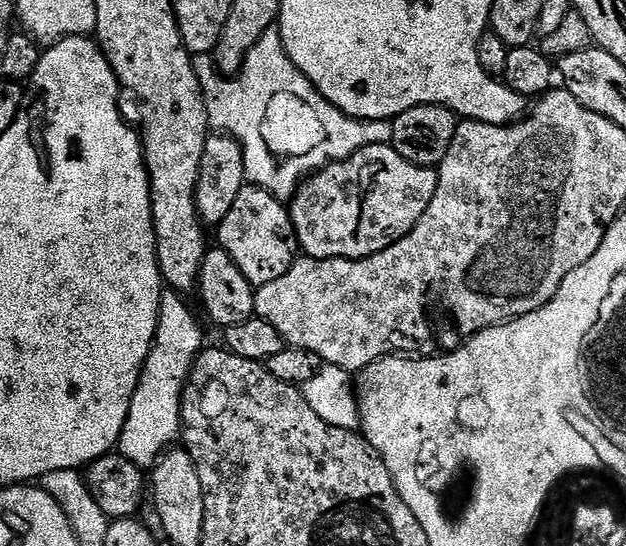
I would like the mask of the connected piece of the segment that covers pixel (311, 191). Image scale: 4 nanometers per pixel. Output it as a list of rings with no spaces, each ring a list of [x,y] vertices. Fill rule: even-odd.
[[[392,144],[383,146],[368,146],[359,152],[355,152],[350,158],[343,159],[342,162],[331,162],[317,173],[308,175],[301,184],[301,189],[293,195],[291,199],[291,213],[293,216],[293,227],[297,233],[297,245],[303,251],[304,257],[307,258],[370,258],[379,252],[383,252],[387,248],[391,248],[399,240],[403,240],[403,236],[407,236],[411,232],[411,228],[415,228],[415,224],[419,224],[419,220],[423,216],[423,212],[427,212],[427,204],[431,204],[431,196],[435,196],[435,188],[437,187],[437,170],[428,166],[416,166],[407,160],[403,160],[403,156],[399,156],[399,152],[395,152]]]

